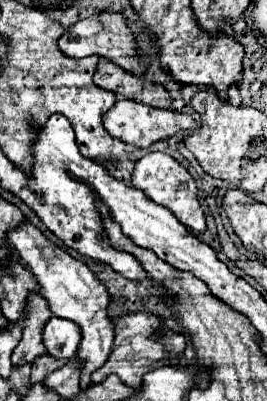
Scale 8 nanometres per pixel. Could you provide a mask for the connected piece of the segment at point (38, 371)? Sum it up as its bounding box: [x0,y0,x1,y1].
[31,353,61,383]

